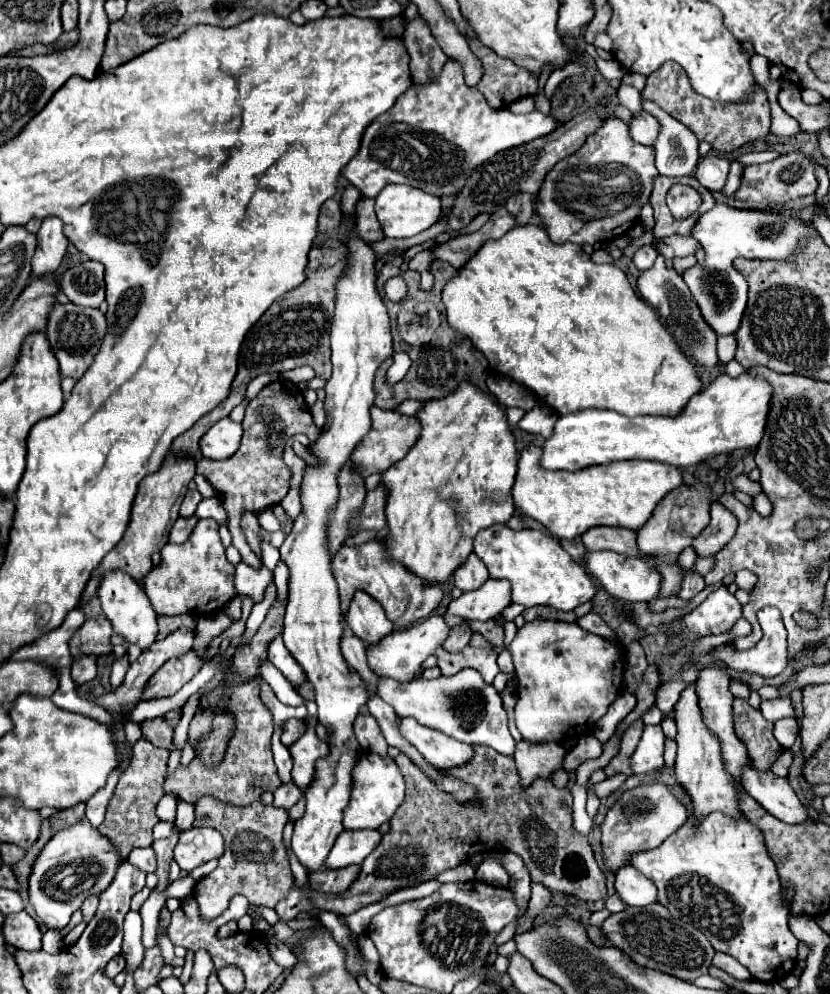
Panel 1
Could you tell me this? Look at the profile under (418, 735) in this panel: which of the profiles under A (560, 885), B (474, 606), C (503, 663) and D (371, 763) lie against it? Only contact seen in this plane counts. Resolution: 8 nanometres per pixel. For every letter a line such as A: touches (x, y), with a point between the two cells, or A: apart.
A: touches (463, 764)
B: apart
C: apart
D: apart

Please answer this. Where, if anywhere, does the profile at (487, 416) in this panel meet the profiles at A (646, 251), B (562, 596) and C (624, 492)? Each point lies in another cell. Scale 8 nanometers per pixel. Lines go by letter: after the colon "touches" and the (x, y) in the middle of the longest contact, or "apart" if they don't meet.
A: apart
B: touches (483, 529)
C: touches (514, 483)

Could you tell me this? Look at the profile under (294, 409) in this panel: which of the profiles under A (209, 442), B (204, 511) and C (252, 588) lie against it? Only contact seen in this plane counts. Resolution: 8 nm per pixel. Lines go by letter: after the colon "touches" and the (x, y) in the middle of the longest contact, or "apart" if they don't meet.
A: touches (232, 453)
B: touches (223, 508)
C: touches (250, 565)

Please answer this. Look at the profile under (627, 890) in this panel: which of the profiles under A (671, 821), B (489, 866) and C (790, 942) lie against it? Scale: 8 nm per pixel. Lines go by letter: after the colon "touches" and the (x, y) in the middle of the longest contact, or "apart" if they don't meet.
A: touches (620, 867)
B: apart
C: touches (647, 877)

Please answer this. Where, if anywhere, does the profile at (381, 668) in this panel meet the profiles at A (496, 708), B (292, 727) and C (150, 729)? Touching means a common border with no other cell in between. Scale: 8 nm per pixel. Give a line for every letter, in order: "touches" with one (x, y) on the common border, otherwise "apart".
A: touches (396, 679)
B: apart
C: apart

